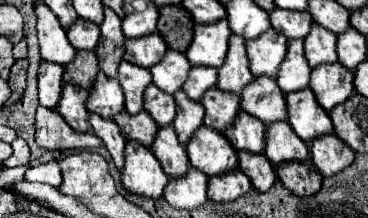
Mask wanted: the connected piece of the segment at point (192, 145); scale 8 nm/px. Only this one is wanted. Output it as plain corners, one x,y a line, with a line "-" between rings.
206,125
198,127
198,131
190,137
190,141
186,143
186,151
190,165
200,169
208,177
222,175
238,165
236,151
226,141
226,137

